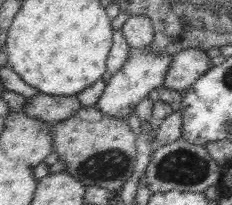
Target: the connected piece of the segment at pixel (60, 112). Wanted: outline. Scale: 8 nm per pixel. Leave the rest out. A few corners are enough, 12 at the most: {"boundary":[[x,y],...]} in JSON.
{"boundary":[[75,95],[29,97],[23,113],[57,124],[82,108]]}

